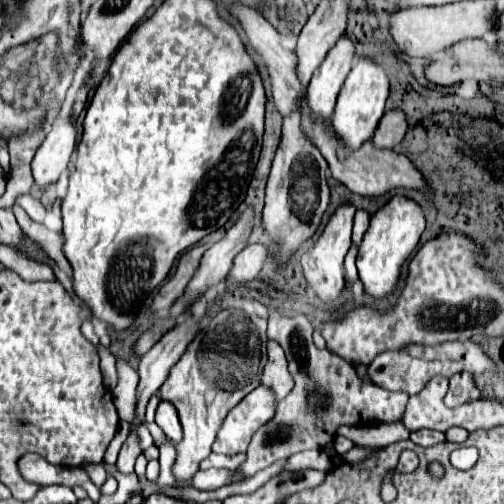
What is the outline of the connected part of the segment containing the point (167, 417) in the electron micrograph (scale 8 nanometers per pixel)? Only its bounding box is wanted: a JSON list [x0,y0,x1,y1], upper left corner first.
[156,399,182,443]

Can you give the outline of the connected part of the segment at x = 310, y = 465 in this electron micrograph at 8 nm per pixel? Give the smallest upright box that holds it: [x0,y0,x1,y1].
[284,451,334,473]

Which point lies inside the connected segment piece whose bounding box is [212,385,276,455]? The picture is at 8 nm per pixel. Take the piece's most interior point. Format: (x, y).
(257, 408)

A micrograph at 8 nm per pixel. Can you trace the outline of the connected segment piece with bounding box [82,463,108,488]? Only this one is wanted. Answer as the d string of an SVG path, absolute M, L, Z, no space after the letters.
M86 464L82 466L85 466L82 467L82 469L87 472L91 481L94 482L98 488L100 488L108 477L108 474L105 468L103 467L103 464Z

